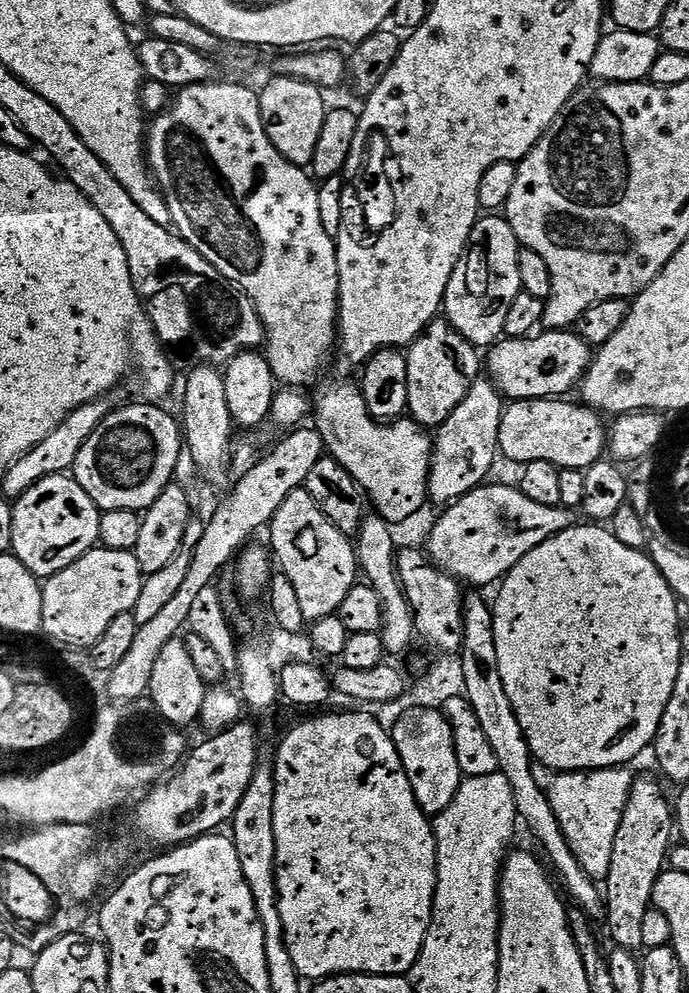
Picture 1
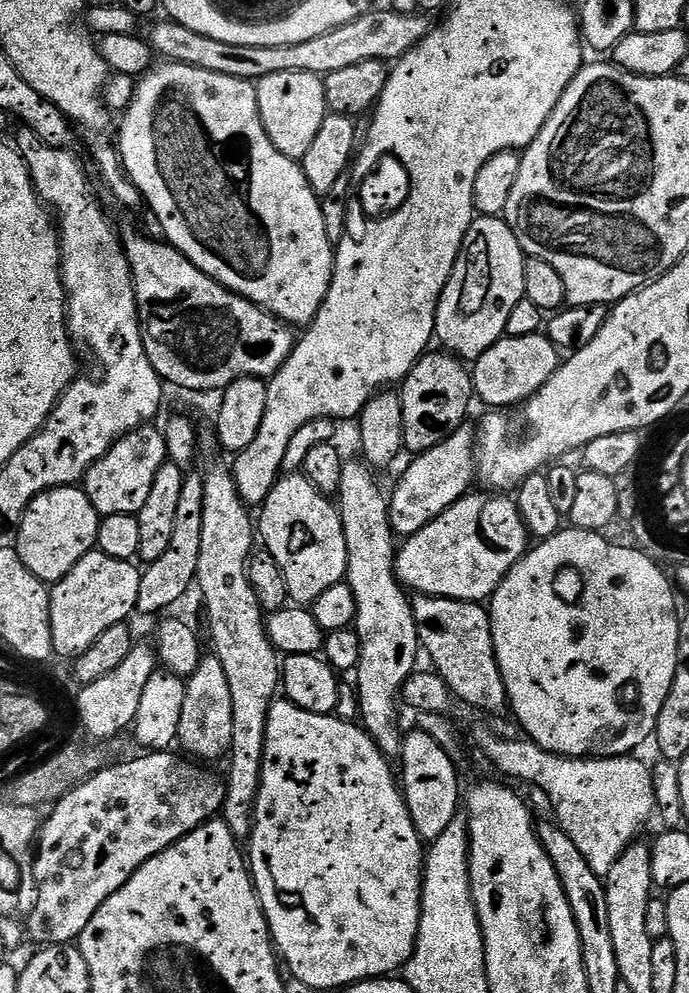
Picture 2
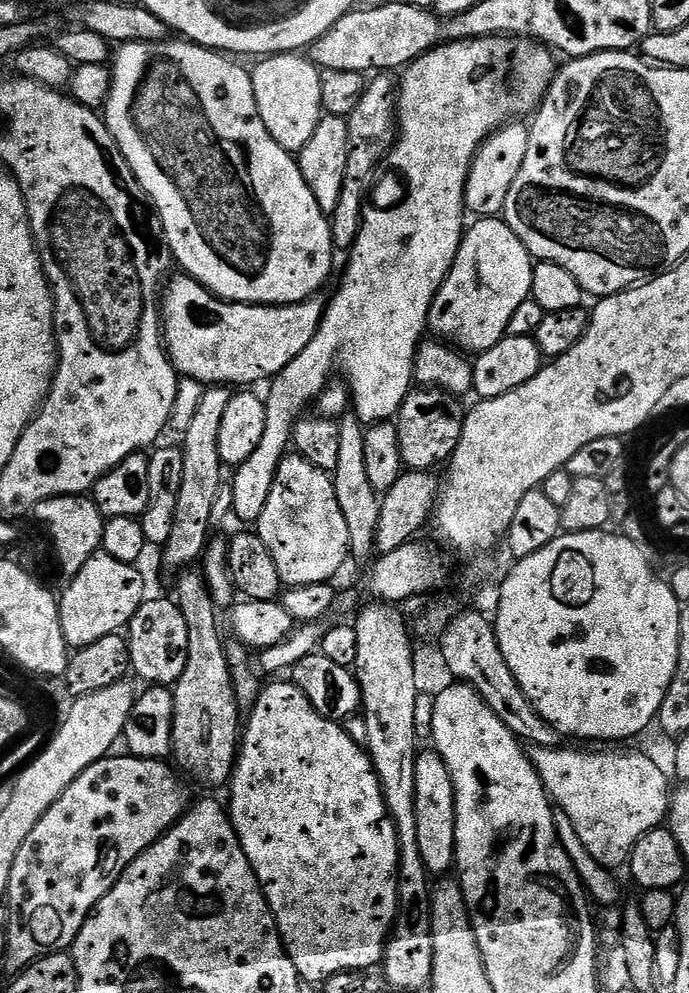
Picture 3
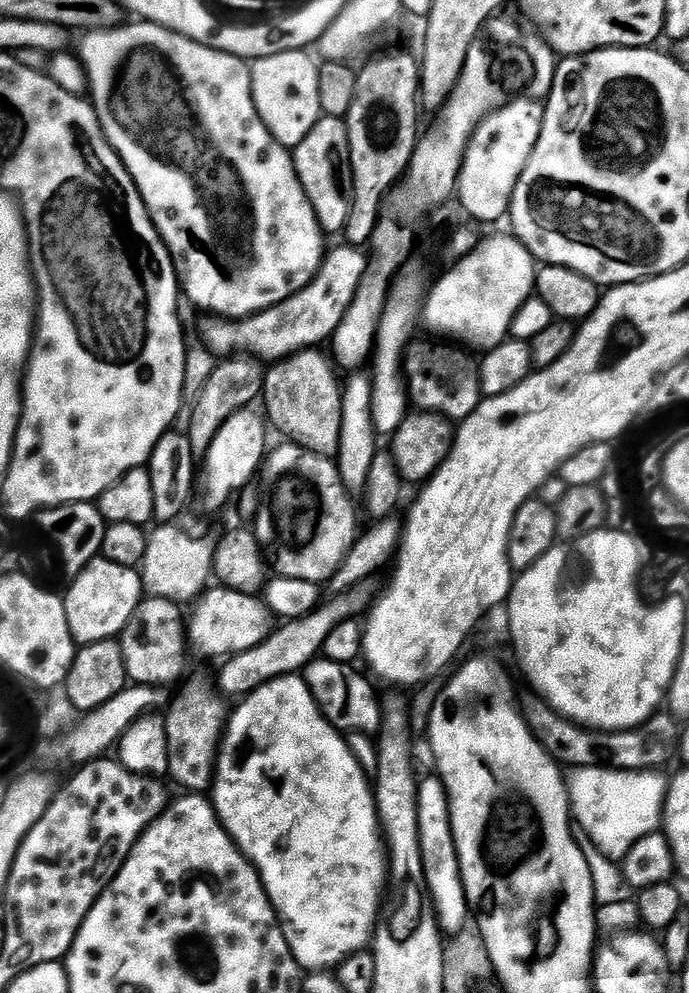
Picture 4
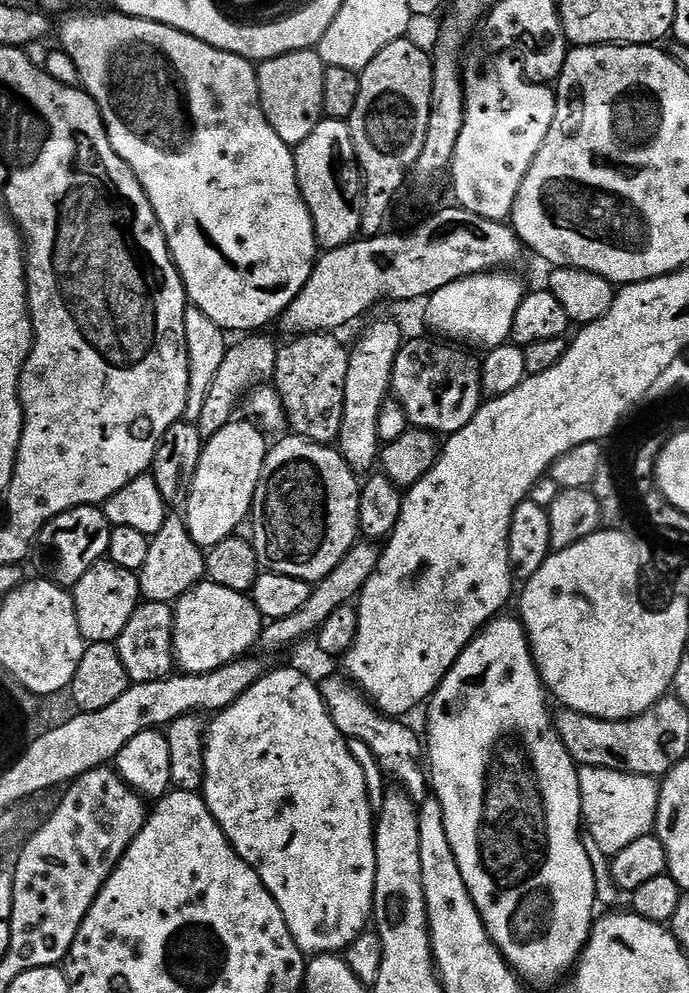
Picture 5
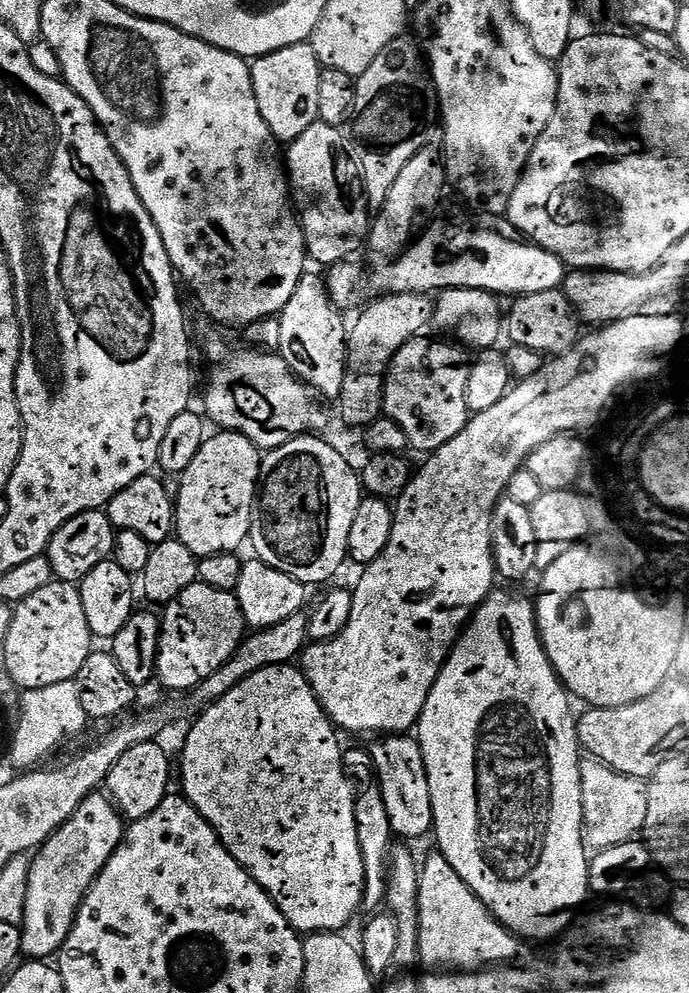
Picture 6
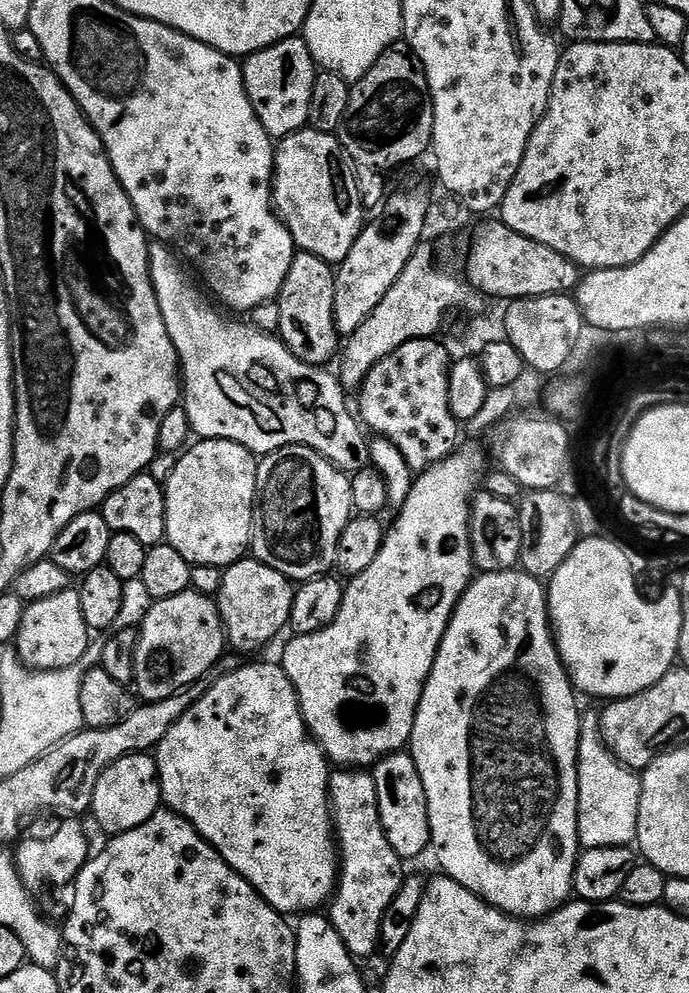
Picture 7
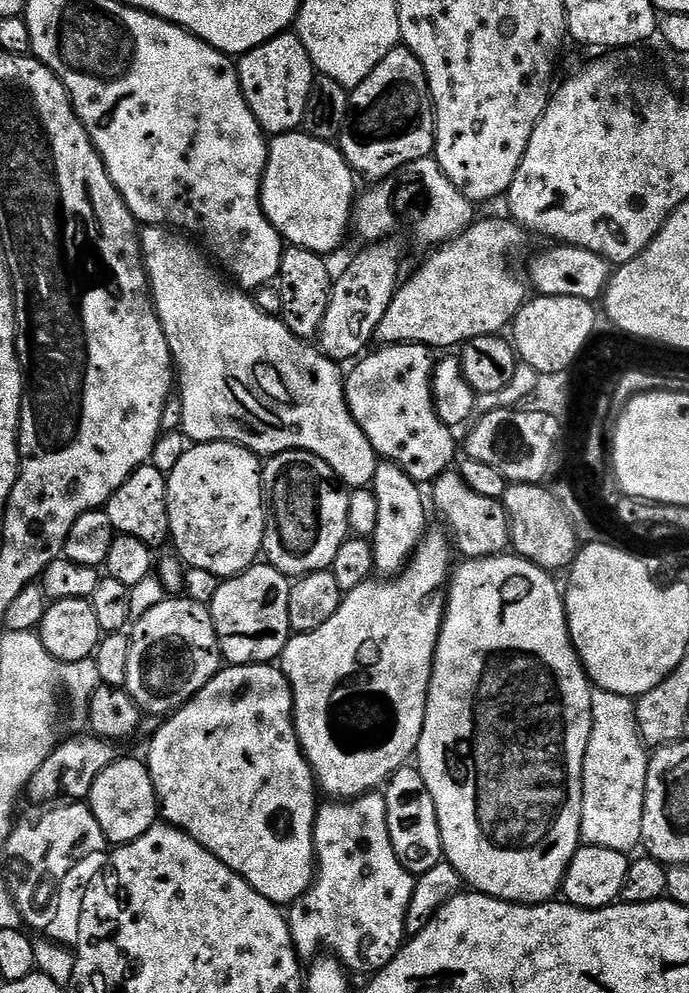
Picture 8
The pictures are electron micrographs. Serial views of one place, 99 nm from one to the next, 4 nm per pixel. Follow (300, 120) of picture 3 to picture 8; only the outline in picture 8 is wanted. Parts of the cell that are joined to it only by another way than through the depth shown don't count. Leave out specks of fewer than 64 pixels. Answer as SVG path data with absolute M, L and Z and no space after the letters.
M295 31L280 33L238 60L240 88L260 127L268 134L295 132L304 123L304 111L312 89L314 69Z

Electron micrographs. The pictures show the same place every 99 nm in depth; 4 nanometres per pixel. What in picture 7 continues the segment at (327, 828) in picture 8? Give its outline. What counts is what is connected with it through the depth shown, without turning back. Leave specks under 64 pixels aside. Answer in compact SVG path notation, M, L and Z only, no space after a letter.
M340 768L328 778L334 836L338 841L338 883L330 901L330 919L354 958L381 951L382 920L406 878L405 861L390 844L378 806L372 772Z

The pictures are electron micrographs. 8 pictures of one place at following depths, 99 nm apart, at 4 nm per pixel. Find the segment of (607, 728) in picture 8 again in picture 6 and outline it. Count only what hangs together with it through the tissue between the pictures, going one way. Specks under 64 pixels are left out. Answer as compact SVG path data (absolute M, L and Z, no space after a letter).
M588 758L581 763L582 806L584 807L584 838L592 850L618 846L627 840L635 840L643 833L648 805L648 784L623 776Z

